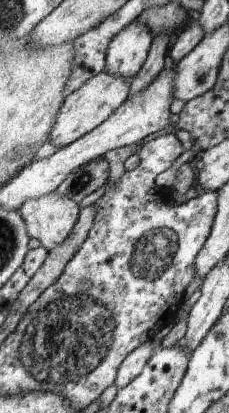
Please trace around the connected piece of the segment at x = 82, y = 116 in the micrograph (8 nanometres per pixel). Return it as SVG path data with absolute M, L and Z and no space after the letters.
M102 71L89 78L79 89L72 91L64 99L56 122L53 124L49 140L56 146L66 146L82 138L99 124L102 124L129 96L132 80L122 75Z

